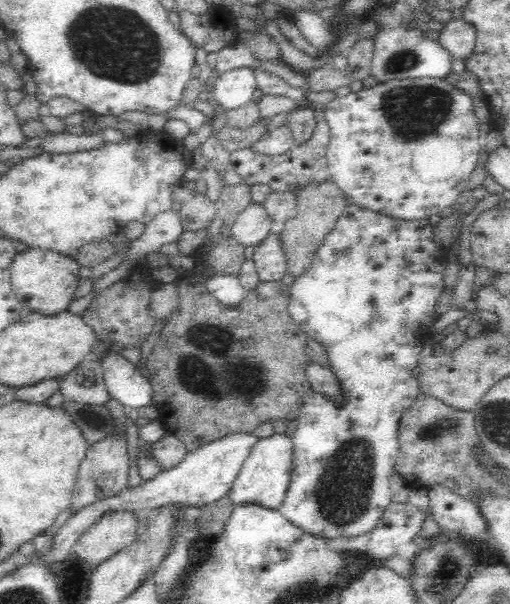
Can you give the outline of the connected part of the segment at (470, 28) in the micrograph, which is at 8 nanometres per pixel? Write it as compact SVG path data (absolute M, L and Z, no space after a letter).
M463 17L453 19L445 24L438 41L451 54L451 57L464 62L471 61L475 53L475 41L477 41L476 26L464 21Z

